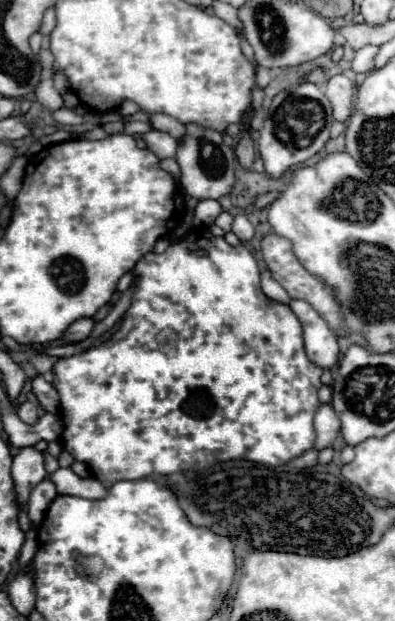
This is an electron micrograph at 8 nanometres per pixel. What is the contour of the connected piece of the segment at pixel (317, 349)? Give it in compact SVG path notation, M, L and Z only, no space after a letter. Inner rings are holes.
M296 299L290 303L290 309L296 313L296 317L302 323L304 347L310 361L322 369L332 369L338 363L338 355L340 355L336 335L306 301Z

